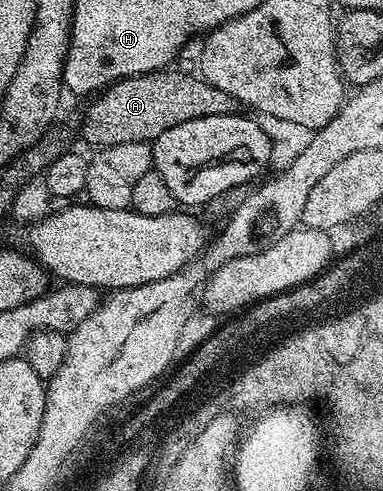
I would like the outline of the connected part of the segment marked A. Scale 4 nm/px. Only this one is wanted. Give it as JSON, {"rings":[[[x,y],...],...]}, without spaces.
{"rings":[[[162,70],[142,76],[129,76],[94,95],[93,102],[85,112],[85,121],[81,124],[82,138],[97,148],[123,146],[123,142],[149,144],[157,140],[163,130],[179,126],[179,122],[234,115],[235,101],[231,94],[223,94],[219,86],[211,86],[200,75],[188,76],[185,72],[173,71]]]}

